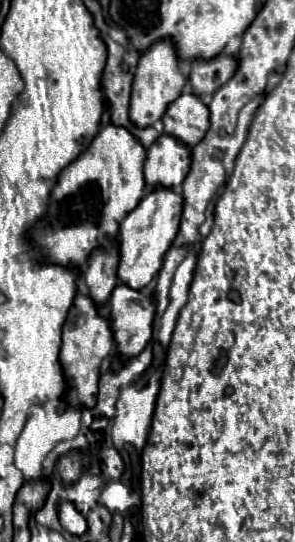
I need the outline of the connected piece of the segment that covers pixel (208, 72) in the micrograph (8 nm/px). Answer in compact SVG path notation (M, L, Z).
M215 56L211 60L195 60L191 64L189 86L195 96L213 94L219 90L237 70L237 60L233 56Z

